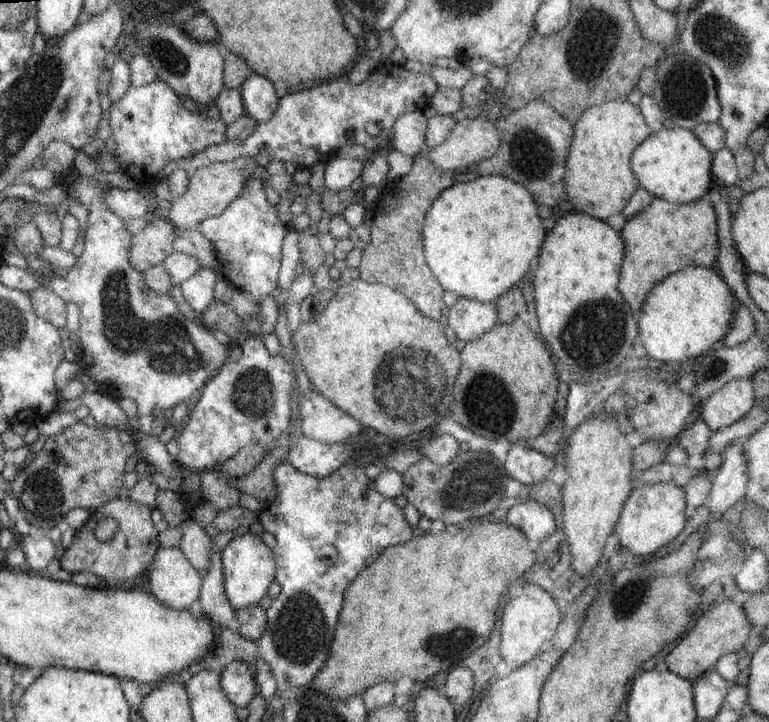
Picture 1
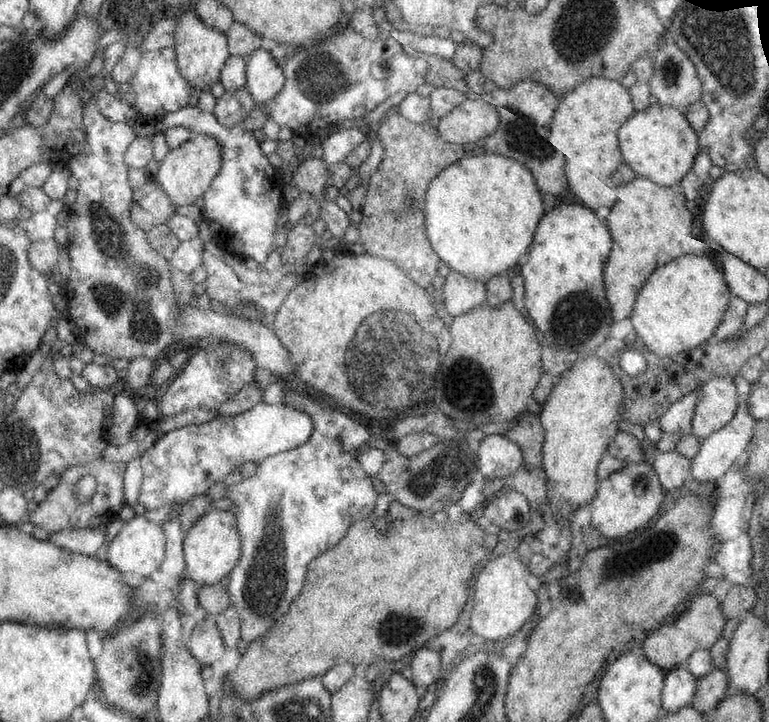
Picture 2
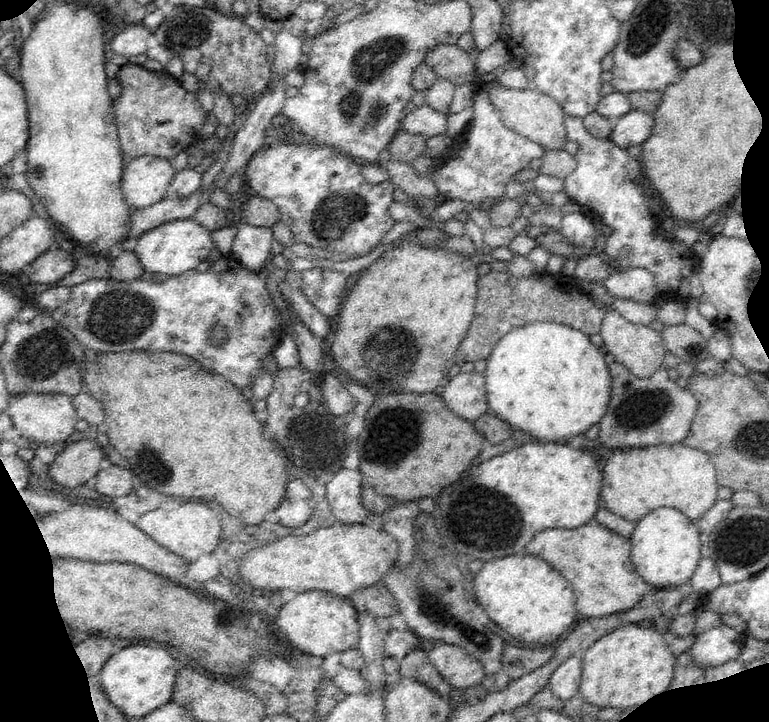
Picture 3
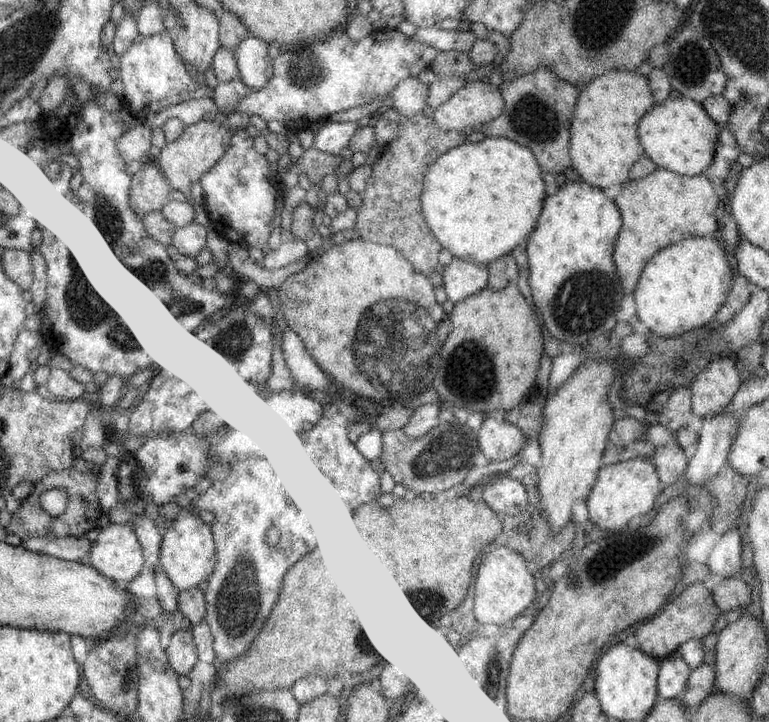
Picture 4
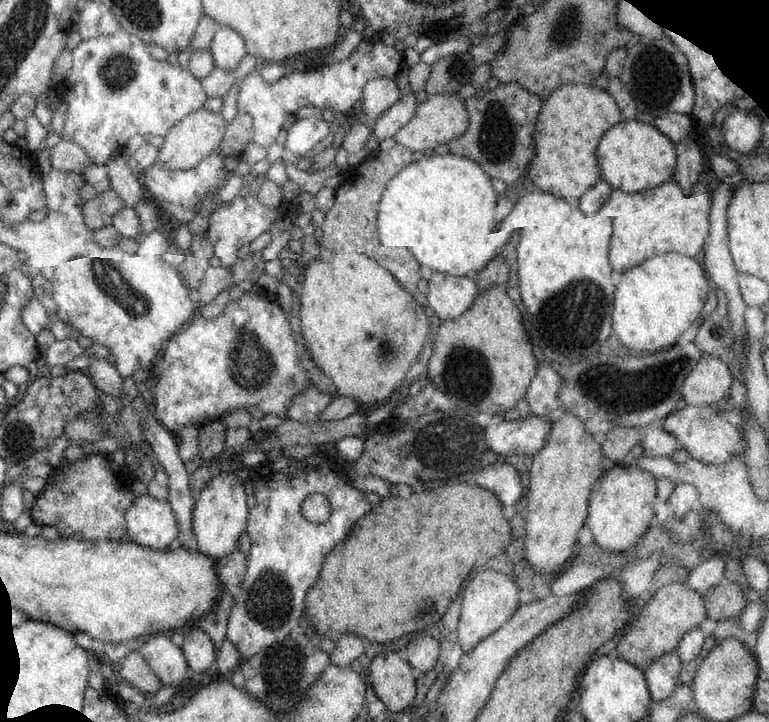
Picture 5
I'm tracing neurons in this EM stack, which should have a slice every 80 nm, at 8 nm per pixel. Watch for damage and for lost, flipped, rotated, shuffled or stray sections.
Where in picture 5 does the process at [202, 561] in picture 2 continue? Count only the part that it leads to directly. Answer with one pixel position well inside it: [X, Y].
[220, 515]

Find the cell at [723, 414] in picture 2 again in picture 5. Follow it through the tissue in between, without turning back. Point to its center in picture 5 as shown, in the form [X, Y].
[708, 383]

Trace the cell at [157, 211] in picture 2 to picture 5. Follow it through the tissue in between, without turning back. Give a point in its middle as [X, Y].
[96, 214]

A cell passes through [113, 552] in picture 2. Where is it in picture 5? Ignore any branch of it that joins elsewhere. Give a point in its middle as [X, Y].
[150, 523]

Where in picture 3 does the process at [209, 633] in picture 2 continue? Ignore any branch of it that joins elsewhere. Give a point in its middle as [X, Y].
[53, 264]

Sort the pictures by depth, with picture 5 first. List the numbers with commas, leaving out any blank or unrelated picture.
5, 3, 1, 4, 2

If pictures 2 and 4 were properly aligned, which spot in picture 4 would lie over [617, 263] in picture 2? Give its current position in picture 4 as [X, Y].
[625, 243]

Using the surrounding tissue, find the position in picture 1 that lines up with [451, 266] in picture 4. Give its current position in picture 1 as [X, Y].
[461, 304]

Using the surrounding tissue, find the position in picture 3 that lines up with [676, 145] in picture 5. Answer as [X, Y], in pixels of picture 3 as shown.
[687, 580]

